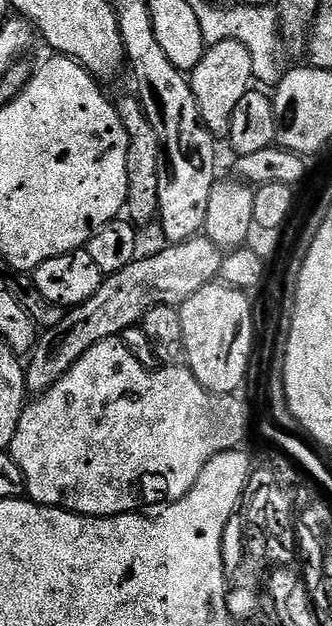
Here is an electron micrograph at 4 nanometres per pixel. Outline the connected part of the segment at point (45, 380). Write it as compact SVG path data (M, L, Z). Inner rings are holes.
M198 234L182 244L169 244L154 256L144 256L133 260L131 266L123 266L123 270L104 277L99 290L95 290L87 302L68 309L59 326L44 329L38 335L37 344L24 365L25 386L30 393L40 394L55 386L95 342L120 337L129 328L140 325L141 319L153 308L164 304L177 308L191 298L195 290L214 283L221 274L223 252L208 236Z

